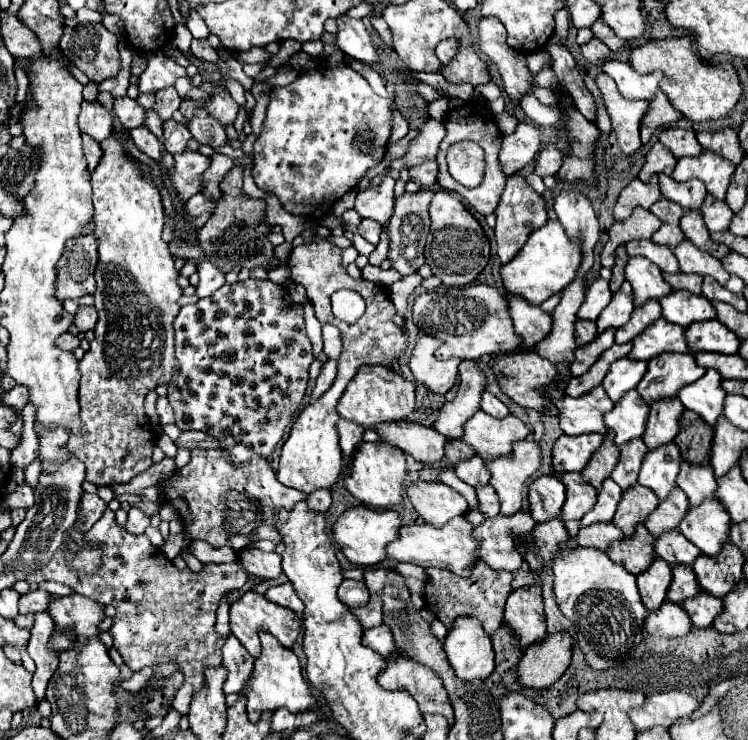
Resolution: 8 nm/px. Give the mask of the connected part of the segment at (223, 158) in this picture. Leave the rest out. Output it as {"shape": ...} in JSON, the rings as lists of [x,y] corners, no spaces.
{"shape":[[[215,153],[215,157],[211,159],[211,167],[207,169],[207,183],[203,187],[203,191],[207,193],[217,193],[219,191],[219,181],[225,177],[225,173],[233,167],[233,159],[229,155],[221,155]]]}

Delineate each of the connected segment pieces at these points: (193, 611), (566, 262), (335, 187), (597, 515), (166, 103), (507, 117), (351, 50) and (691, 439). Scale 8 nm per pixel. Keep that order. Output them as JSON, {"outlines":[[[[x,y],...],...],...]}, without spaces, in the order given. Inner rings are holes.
{"outlines":[[[[107,509],[103,517],[87,531],[87,539],[103,547],[101,557],[101,569],[95,575],[83,575],[79,571],[69,569],[69,565],[63,559],[63,551],[59,549],[53,559],[47,563],[47,567],[39,567],[39,571],[33,571],[33,575],[27,575],[27,583],[41,583],[41,581],[57,581],[63,585],[69,585],[76,593],[81,593],[89,599],[95,599],[105,605],[113,605],[117,609],[117,615],[113,619],[111,635],[113,645],[123,657],[125,665],[131,667],[131,671],[141,671],[145,665],[157,665],[165,661],[177,661],[181,671],[185,673],[185,687],[179,687],[172,702],[172,708],[181,715],[187,715],[189,703],[195,695],[195,691],[203,685],[203,675],[211,667],[221,665],[221,647],[225,637],[219,637],[215,633],[215,613],[219,607],[219,601],[223,593],[231,589],[239,589],[247,581],[247,573],[237,563],[219,563],[219,565],[203,565],[199,573],[193,573],[191,569],[179,571],[167,557],[163,557],[163,551],[153,547],[147,535],[131,535],[125,529],[117,527],[115,513]]],[[[549,219],[543,227],[535,229],[529,235],[529,241],[523,245],[519,255],[501,267],[503,285],[509,293],[521,295],[529,303],[539,305],[547,297],[561,293],[575,279],[581,259],[583,259],[581,239],[569,237],[557,219]]],[[[341,63],[335,67],[313,67],[301,73],[291,85],[273,87],[267,115],[263,121],[263,131],[255,141],[253,155],[255,167],[253,177],[257,187],[273,193],[285,211],[303,217],[323,217],[329,213],[331,205],[351,191],[369,167],[375,167],[389,145],[393,133],[395,111],[405,111],[395,99],[379,97],[365,77],[353,71],[349,65]]],[[[611,479],[603,481],[603,489],[597,495],[597,503],[595,507],[579,521],[581,527],[589,527],[593,523],[609,523],[617,511],[617,505],[621,501],[621,487],[615,485]]],[[[167,87],[167,89],[163,89],[163,91],[157,91],[155,97],[157,97],[155,111],[159,113],[159,117],[161,117],[163,121],[171,119],[171,115],[179,109],[179,103],[181,103],[181,97],[177,95],[175,87]]],[[[503,111],[501,115],[495,117],[495,123],[497,123],[499,131],[503,131],[503,135],[507,135],[507,133],[513,133],[513,131],[515,131],[515,127],[517,127],[517,117],[511,115],[511,113],[507,113],[507,111]]],[[[341,15],[337,21],[339,21],[337,45],[341,47],[343,53],[363,63],[381,63],[381,57],[377,55],[377,49],[373,47],[373,41],[363,21],[349,19],[347,15]]],[[[685,411],[681,417],[681,429],[675,437],[681,457],[691,465],[707,465],[713,447],[713,427],[707,425],[693,411]]]]}

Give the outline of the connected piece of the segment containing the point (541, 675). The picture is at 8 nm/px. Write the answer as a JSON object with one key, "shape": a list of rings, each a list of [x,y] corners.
{"shape":[[[555,633],[527,647],[517,665],[517,679],[527,689],[545,691],[567,671],[569,663],[571,637],[567,633]]]}

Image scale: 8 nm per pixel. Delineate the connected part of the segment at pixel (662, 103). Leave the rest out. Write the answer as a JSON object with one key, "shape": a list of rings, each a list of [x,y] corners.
{"shape":[[[659,91],[657,97],[653,101],[649,101],[649,111],[641,121],[641,141],[649,143],[653,131],[669,127],[669,125],[677,123],[679,119],[683,119],[683,113],[671,105],[671,101],[667,99],[667,95],[663,91]]]}

